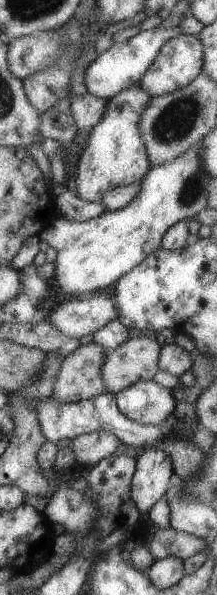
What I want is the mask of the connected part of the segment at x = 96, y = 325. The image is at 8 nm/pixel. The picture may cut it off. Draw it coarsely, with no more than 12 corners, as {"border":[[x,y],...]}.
{"border":[[109,294],[59,303],[52,325],[81,338],[118,319]]}

